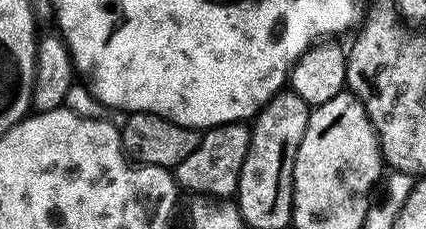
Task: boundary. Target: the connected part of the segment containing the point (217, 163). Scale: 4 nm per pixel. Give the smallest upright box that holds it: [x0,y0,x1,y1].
[173,123,251,198]

